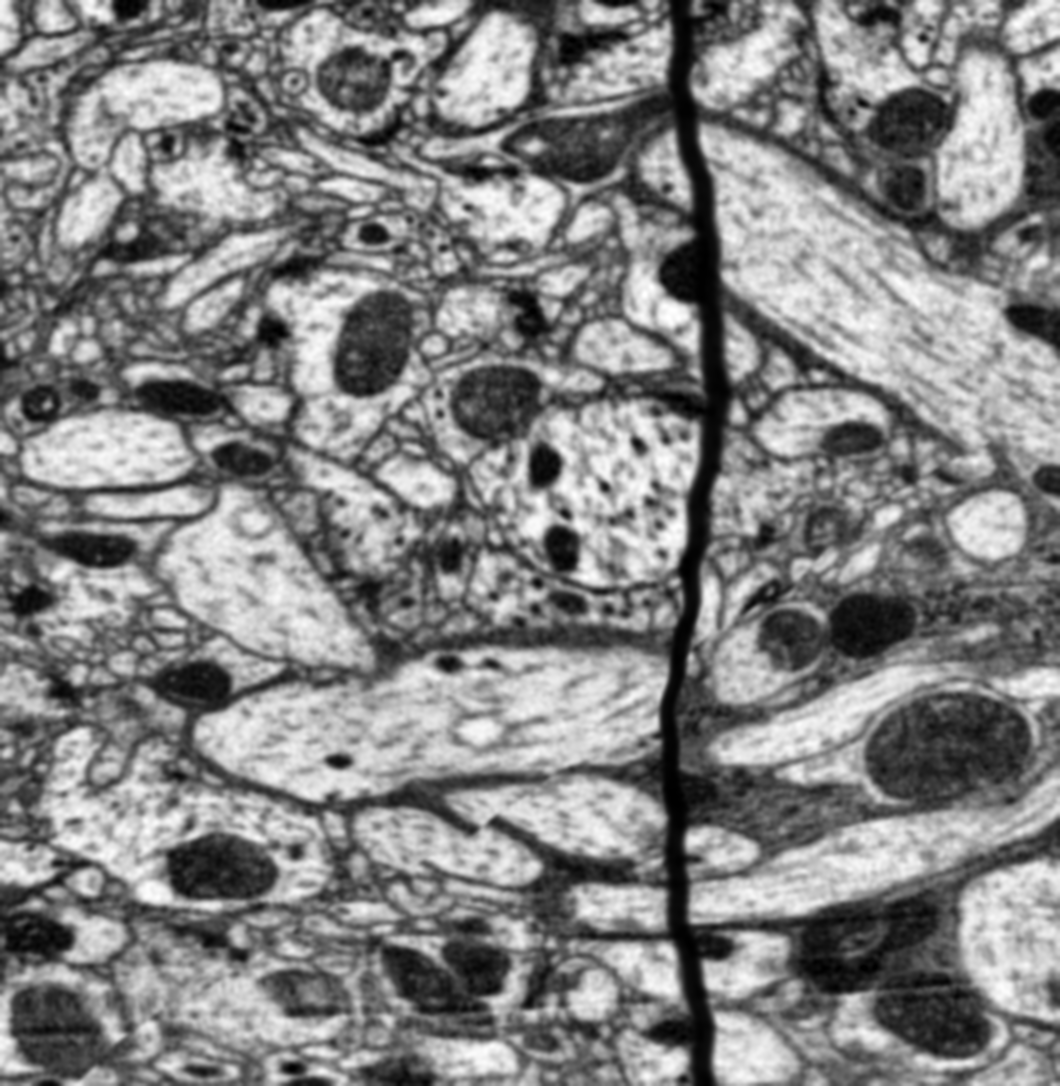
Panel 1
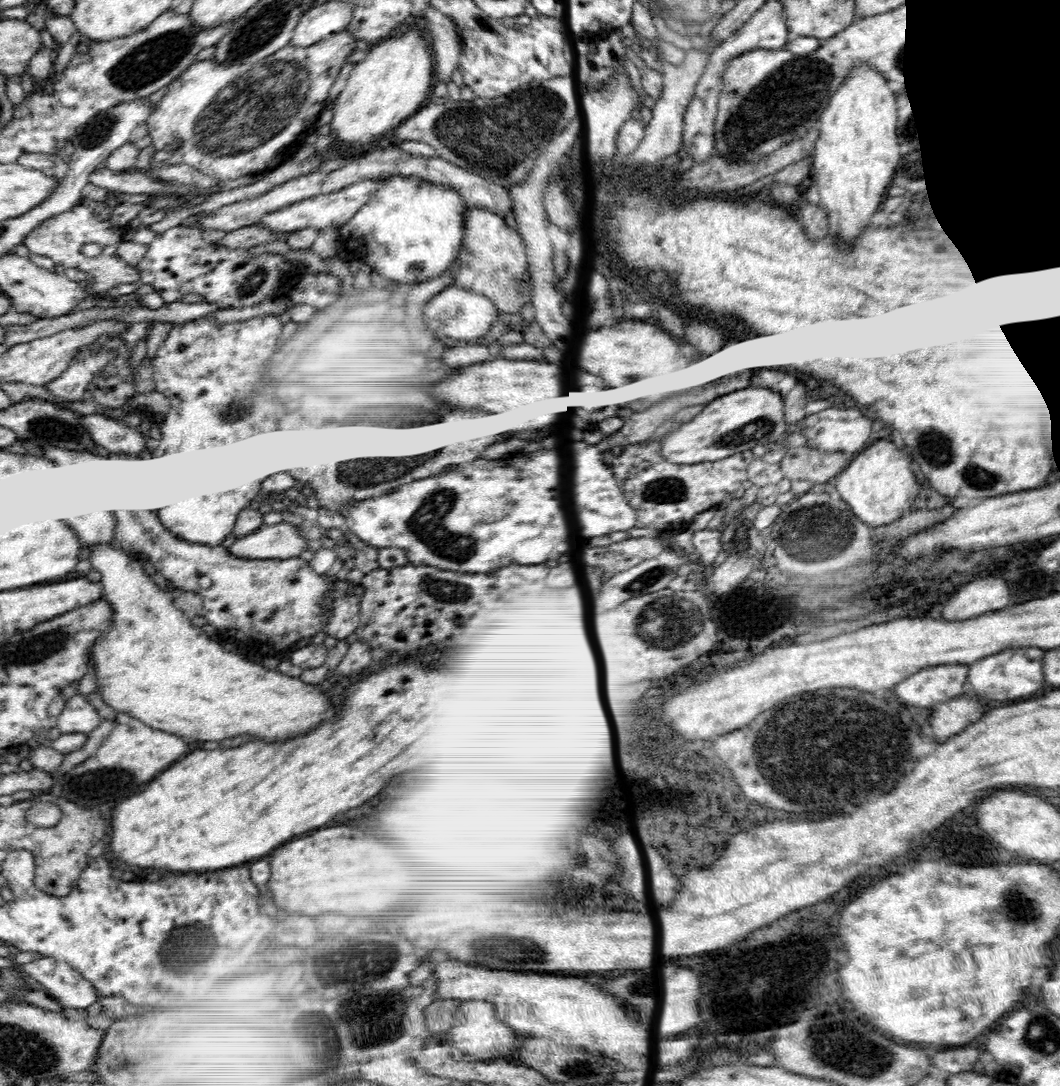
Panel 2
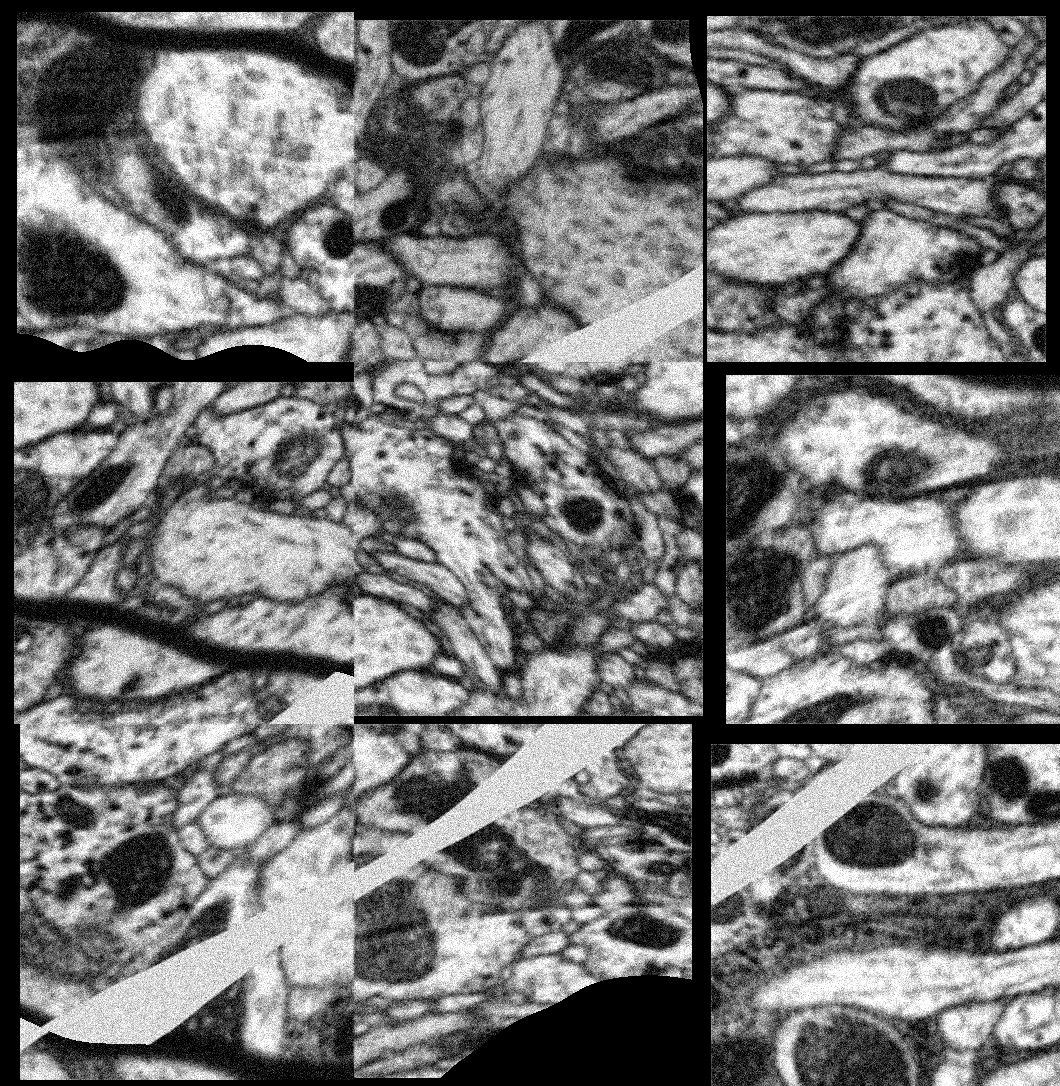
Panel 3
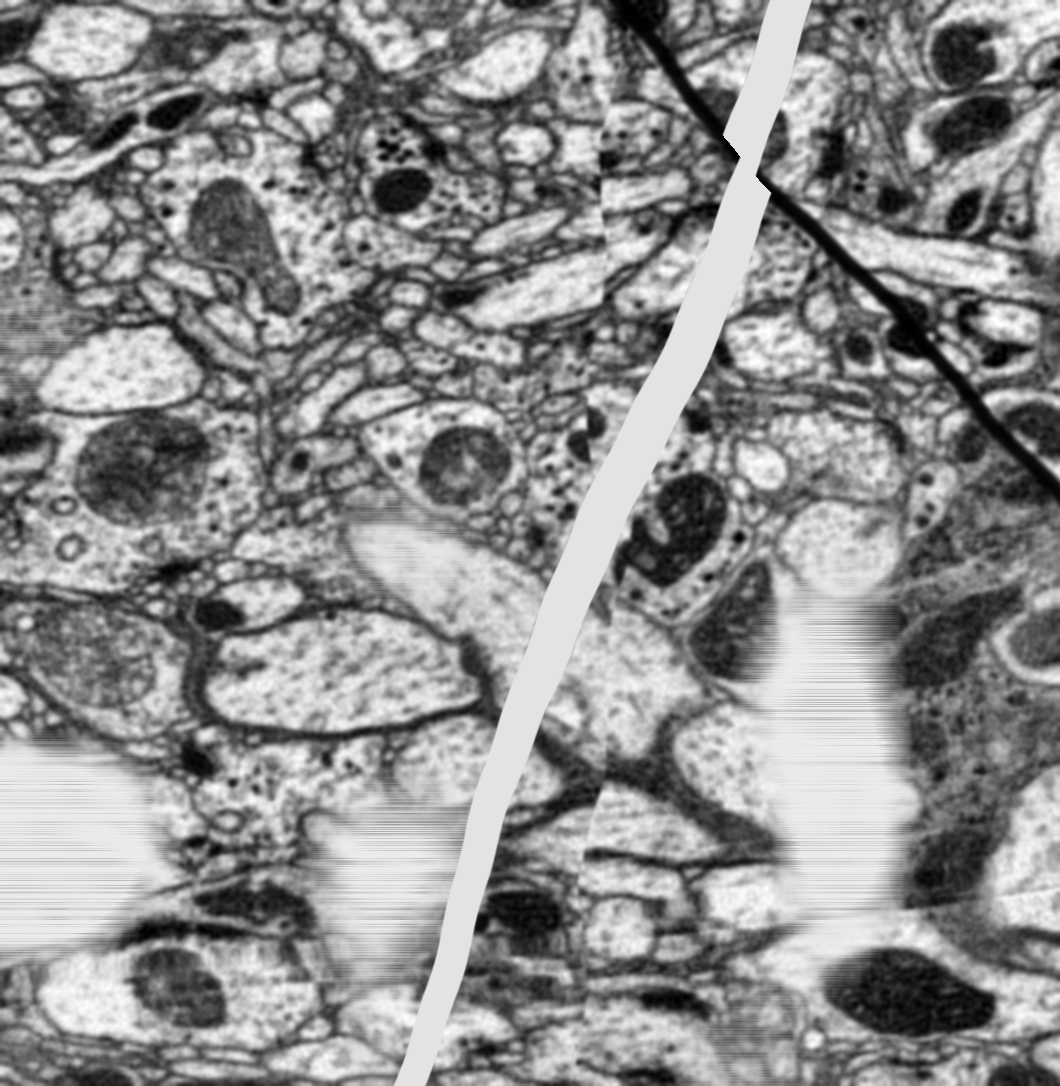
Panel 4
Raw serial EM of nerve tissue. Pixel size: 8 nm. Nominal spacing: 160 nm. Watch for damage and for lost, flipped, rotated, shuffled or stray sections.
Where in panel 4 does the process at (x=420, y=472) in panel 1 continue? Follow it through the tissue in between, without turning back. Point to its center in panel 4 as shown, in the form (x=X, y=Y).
(x=372, y=403)

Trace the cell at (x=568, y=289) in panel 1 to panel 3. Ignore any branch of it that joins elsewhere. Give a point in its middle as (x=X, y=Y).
(x=719, y=179)

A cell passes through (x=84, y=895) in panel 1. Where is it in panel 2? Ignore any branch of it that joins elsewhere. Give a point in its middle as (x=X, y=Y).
(x=69, y=988)

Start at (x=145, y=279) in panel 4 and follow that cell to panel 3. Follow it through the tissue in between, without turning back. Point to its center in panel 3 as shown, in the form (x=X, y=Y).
(x=369, y=584)

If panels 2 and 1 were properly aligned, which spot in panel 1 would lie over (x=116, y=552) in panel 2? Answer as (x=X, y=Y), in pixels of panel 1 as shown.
(x=217, y=463)

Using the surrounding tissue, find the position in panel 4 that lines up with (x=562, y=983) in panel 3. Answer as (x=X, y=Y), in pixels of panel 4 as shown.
(x=362, y=1058)

